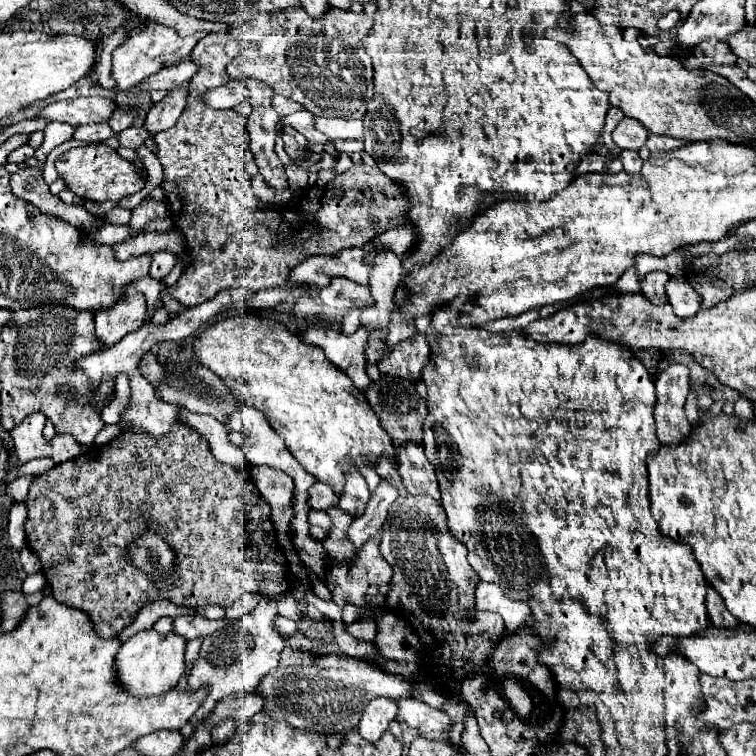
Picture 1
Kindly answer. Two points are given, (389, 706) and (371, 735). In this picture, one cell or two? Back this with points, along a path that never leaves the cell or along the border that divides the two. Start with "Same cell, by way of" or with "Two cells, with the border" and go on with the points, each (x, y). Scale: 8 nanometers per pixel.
Same cell, by way of (375, 722)

